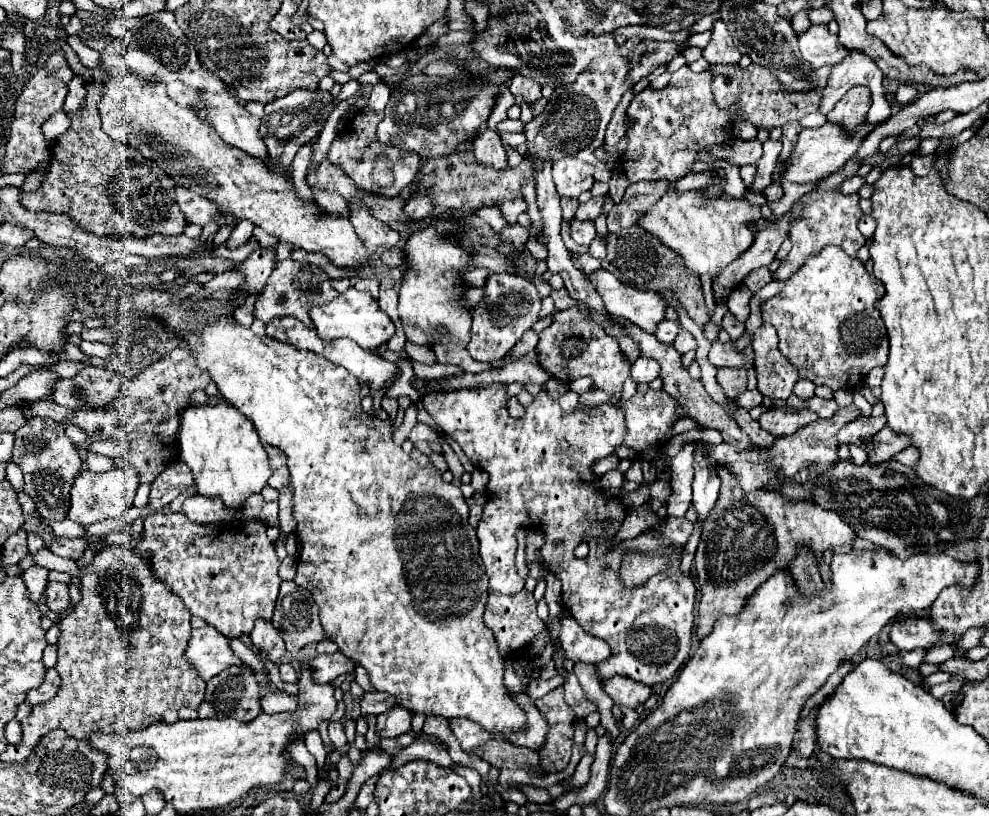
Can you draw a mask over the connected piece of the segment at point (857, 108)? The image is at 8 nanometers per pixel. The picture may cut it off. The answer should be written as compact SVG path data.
M854 86L832 110L832 114L828 114L830 122L838 122L842 124L846 130L854 130L864 116L868 114L872 106L870 100L870 90L864 86Z

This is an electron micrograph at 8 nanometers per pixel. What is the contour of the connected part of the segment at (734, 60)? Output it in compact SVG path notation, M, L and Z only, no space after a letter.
M716 20L712 26L712 40L704 48L704 58L708 64L738 64L740 50L734 46L732 36L722 20Z

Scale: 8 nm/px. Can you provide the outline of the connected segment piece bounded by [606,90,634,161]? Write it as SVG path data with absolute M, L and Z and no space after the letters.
M628 90L628 94L620 100L620 106L616 106L614 110L614 116L608 124L608 130L606 130L606 148L608 148L608 158L611 160L616 160L620 156L618 152L618 140L624 136L626 132L626 108L630 106L634 98L634 92Z

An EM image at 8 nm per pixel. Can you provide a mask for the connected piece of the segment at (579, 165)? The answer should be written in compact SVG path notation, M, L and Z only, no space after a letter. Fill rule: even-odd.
M562 158L554 162L552 180L560 196L578 198L584 190L590 190L594 184L594 166L580 162L576 158Z

